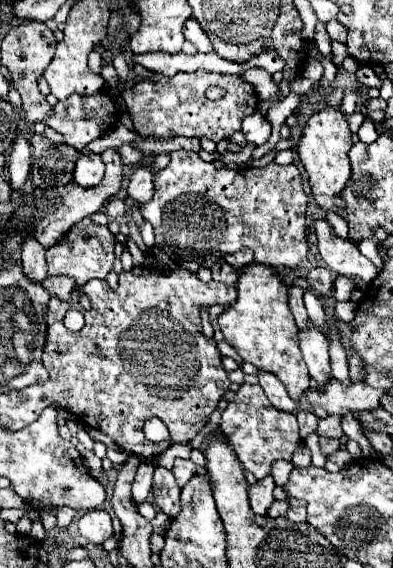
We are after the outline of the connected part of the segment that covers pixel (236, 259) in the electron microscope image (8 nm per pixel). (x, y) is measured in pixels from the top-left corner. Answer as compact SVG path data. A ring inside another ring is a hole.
M242 248L240 252L236 254L228 254L226 256L226 262L230 262L236 270L242 270L244 266L248 266L250 262L254 262L254 252L250 248Z

